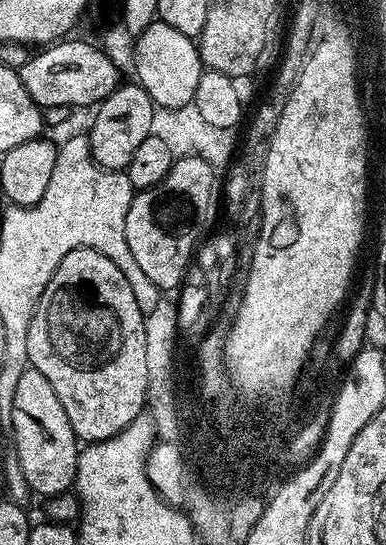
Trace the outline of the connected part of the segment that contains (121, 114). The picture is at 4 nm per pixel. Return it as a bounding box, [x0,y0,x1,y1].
[87,83,154,170]

